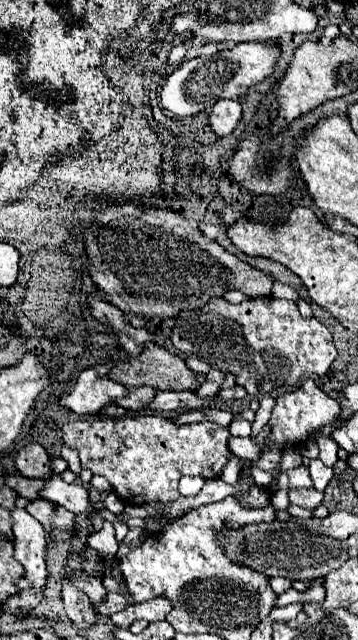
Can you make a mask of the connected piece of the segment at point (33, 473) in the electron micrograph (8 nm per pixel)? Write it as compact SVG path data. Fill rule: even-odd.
M28 444L16 454L16 468L26 478L50 478L50 458L40 444Z

